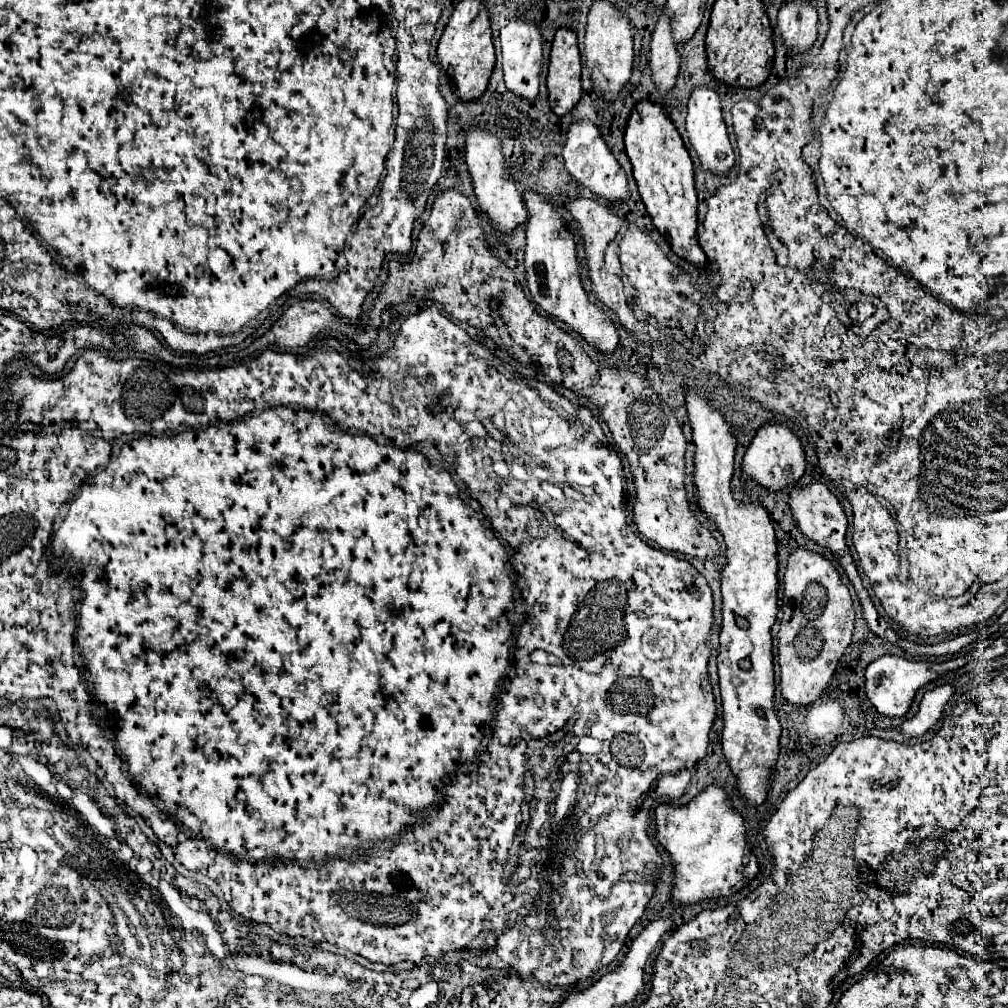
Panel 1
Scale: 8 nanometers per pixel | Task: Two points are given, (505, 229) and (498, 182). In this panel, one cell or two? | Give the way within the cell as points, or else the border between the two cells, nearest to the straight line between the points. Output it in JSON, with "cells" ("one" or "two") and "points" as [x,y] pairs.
{"cells":"one","points":[[500,206]]}

